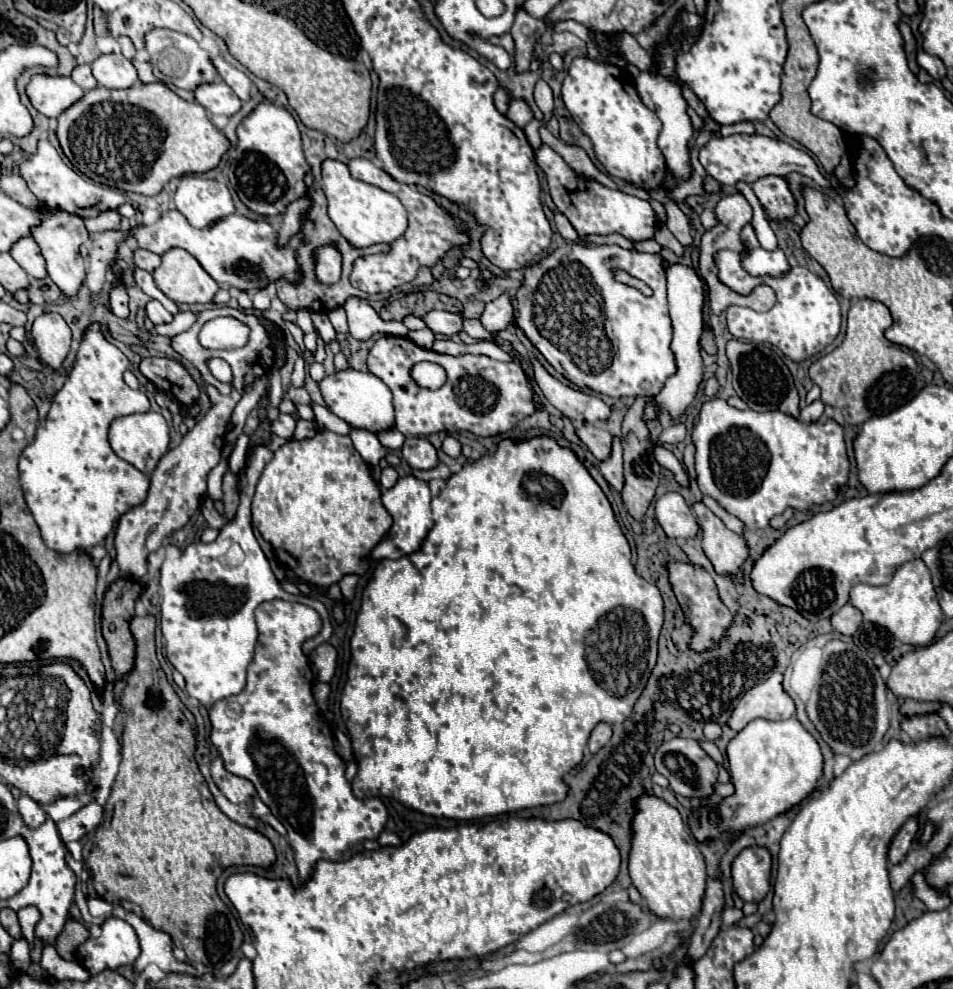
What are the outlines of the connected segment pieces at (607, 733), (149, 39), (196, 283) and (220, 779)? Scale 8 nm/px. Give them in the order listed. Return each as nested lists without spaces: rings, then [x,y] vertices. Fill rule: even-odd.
[[[599,723],[589,735],[589,751],[597,753],[607,741],[611,739],[611,725],[609,723]]]
[[[153,29],[145,35],[145,51],[149,53],[149,63],[153,67],[153,75],[163,81],[177,85],[181,89],[195,89],[201,83],[211,83],[217,77],[217,71],[213,71],[213,65],[209,63],[209,53],[199,47],[199,43],[183,33],[171,31],[171,29]],[[159,55],[161,55],[161,71],[159,71]]]
[[[169,249],[167,253],[163,253],[161,257],[161,267],[153,273],[153,279],[157,283],[157,287],[175,303],[187,303],[187,305],[195,305],[195,303],[211,303],[215,293],[219,291],[217,281],[213,281],[213,277],[199,265],[199,261],[187,253],[185,249]]]
[[[219,757],[211,763],[211,777],[231,803],[251,803],[253,797],[257,795],[253,783],[249,779],[243,779],[243,777],[237,777],[237,775],[225,771]]]

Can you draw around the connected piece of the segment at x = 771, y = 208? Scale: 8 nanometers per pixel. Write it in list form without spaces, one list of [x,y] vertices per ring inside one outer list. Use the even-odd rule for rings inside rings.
[[[777,175],[761,177],[753,183],[753,191],[761,207],[765,209],[765,215],[771,217],[773,221],[795,217],[797,201],[789,191],[789,183],[785,181],[785,177],[777,177]]]

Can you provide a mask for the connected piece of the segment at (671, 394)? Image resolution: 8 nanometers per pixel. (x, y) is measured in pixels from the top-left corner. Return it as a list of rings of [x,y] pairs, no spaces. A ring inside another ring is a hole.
[[[671,263],[667,267],[667,301],[669,301],[669,315],[673,323],[673,339],[671,351],[675,357],[677,371],[665,381],[663,389],[655,395],[655,403],[661,411],[667,411],[671,419],[679,419],[691,401],[697,395],[697,389],[703,381],[703,357],[701,357],[701,333],[703,333],[703,305],[705,305],[705,289],[703,281],[691,265]]]

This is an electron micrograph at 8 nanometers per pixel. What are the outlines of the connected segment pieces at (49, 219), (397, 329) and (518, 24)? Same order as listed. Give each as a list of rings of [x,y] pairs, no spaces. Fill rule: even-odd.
[[[41,203],[35,209],[35,213],[39,217],[39,225],[35,225],[31,229],[31,233],[33,233],[33,239],[37,241],[37,245],[41,249],[41,255],[47,261],[47,273],[49,273],[49,277],[57,283],[57,287],[65,295],[75,297],[79,293],[79,289],[83,287],[85,269],[87,269],[85,267],[85,259],[79,255],[79,247],[81,247],[81,243],[89,235],[87,229],[85,229],[85,225],[83,225],[83,219],[77,217],[77,215],[71,215],[71,213],[53,209],[47,203]]]
[[[349,297],[343,305],[349,319],[349,333],[359,339],[371,339],[375,335],[399,335],[405,337],[409,329],[401,321],[383,321],[377,311],[359,297]]]
[[[517,11],[515,23],[511,27],[511,35],[515,41],[515,73],[521,75],[529,71],[529,61],[533,59],[533,45],[537,41],[537,35],[541,35],[545,29],[545,21]]]

